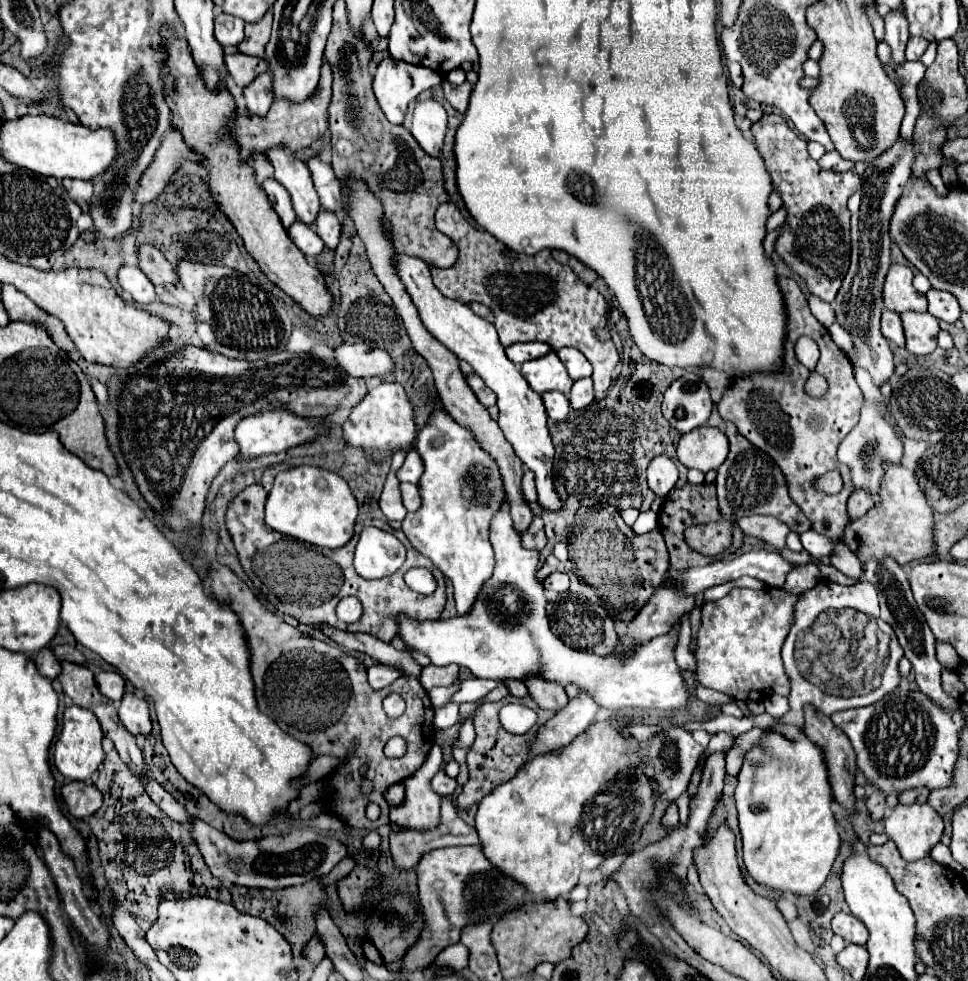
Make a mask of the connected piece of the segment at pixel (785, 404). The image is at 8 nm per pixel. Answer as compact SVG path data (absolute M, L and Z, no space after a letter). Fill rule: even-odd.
M780 277L780 289L786 301L788 313L788 337L784 345L784 367L778 373L756 373L750 377L734 379L732 387L724 393L722 401L718 403L718 411L724 421L732 421L738 431L750 439L752 445L766 451L782 469L788 479L788 489L792 501L804 511L804 515L812 521L812 529L828 535L836 541L834 553L830 563L842 571L846 577L862 579L862 563L856 555L842 543L842 531L850 521L846 513L846 501L854 491L848 467L840 465L836 459L836 449L840 441L850 433L850 429L860 419L860 407L864 405L864 395L854 379L854 367L850 359L836 347L828 329L812 315L808 307L808 299L802 293L796 279ZM808 335L820 345L820 359L816 371L824 375L830 383L830 389L824 399L810 399L804 391L804 383L810 371L796 359L794 345L798 337ZM838 469L844 479L844 489L838 495L824 495L814 491L812 479L824 475L826 471Z

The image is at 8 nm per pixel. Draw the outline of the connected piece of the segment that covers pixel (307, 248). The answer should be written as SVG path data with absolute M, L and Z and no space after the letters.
M296 219L296 223L292 223L292 227L288 229L288 237L300 247L300 251L302 251L304 255L316 257L316 255L324 249L322 239L320 239L310 227L304 227L304 223L300 223L298 219Z

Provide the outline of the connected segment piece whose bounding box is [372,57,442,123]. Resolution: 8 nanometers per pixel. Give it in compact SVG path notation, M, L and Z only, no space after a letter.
M388 57L380 61L372 81L372 89L388 121L402 123L408 103L440 81L442 75L436 75L436 71L428 71L428 67L416 67L412 63Z

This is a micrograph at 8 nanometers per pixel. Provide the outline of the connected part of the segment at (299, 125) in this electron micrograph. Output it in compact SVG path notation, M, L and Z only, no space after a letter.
M324 63L322 73L320 73L320 83L318 83L316 91L304 103L290 105L286 101L274 101L266 117L244 119L238 115L234 119L234 139L242 147L244 155L248 155L252 151L266 151L266 149L278 147L278 145L286 145L290 151L300 151L304 147L310 147L328 129L326 109L328 109L330 97L332 97L332 71L330 71L330 65Z

